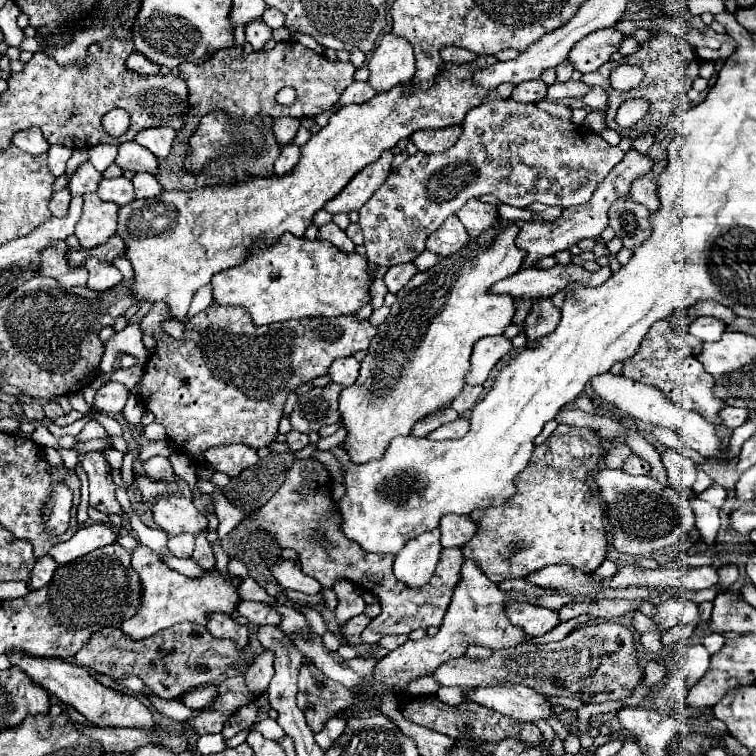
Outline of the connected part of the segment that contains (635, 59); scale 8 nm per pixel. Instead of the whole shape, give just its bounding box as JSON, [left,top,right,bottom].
[583,31,699,137]

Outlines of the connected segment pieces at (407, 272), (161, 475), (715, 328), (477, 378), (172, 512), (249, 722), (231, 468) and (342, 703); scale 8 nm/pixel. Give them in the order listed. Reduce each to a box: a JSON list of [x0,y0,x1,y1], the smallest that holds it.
[[385,263,419,293],[143,457,173,481],[691,317,727,341],[465,335,513,385],[153,495,207,535],[221,703,257,739],[205,445,259,477],[297,665,353,733]]

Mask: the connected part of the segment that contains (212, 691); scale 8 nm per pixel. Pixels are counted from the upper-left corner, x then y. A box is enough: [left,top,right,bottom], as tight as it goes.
[183,685,219,709]

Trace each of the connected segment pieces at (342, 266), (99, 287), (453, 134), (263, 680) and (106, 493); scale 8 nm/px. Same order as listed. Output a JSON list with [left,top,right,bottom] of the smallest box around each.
[[211,233,371,325],[87,259,123,293],[411,125,461,153],[245,649,273,693],[81,451,121,515]]

